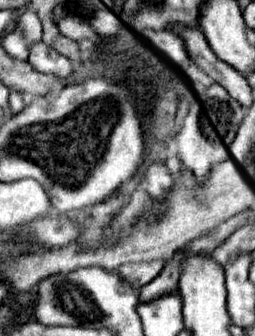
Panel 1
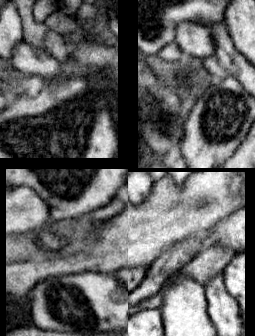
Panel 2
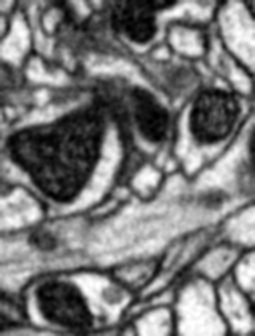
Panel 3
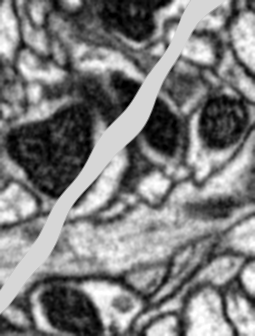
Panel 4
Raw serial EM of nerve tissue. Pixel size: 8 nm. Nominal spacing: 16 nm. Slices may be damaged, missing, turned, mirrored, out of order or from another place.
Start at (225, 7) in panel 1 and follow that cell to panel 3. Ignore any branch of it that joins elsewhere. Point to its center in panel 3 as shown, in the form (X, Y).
(244, 36)

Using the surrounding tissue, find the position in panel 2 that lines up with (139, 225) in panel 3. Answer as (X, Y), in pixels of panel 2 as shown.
(128, 229)

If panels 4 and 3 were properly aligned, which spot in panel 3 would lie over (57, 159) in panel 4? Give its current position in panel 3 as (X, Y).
(62, 163)

